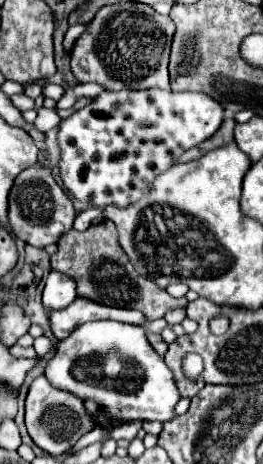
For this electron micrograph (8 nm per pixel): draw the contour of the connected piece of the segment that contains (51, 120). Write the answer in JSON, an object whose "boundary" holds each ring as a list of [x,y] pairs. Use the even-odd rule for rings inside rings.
{"boundary":[[[40,108],[40,110],[38,110],[38,116],[36,116],[36,120],[34,120],[34,126],[36,126],[40,132],[48,132],[48,130],[56,128],[58,122],[60,122],[60,116],[58,116],[54,110]]]}

